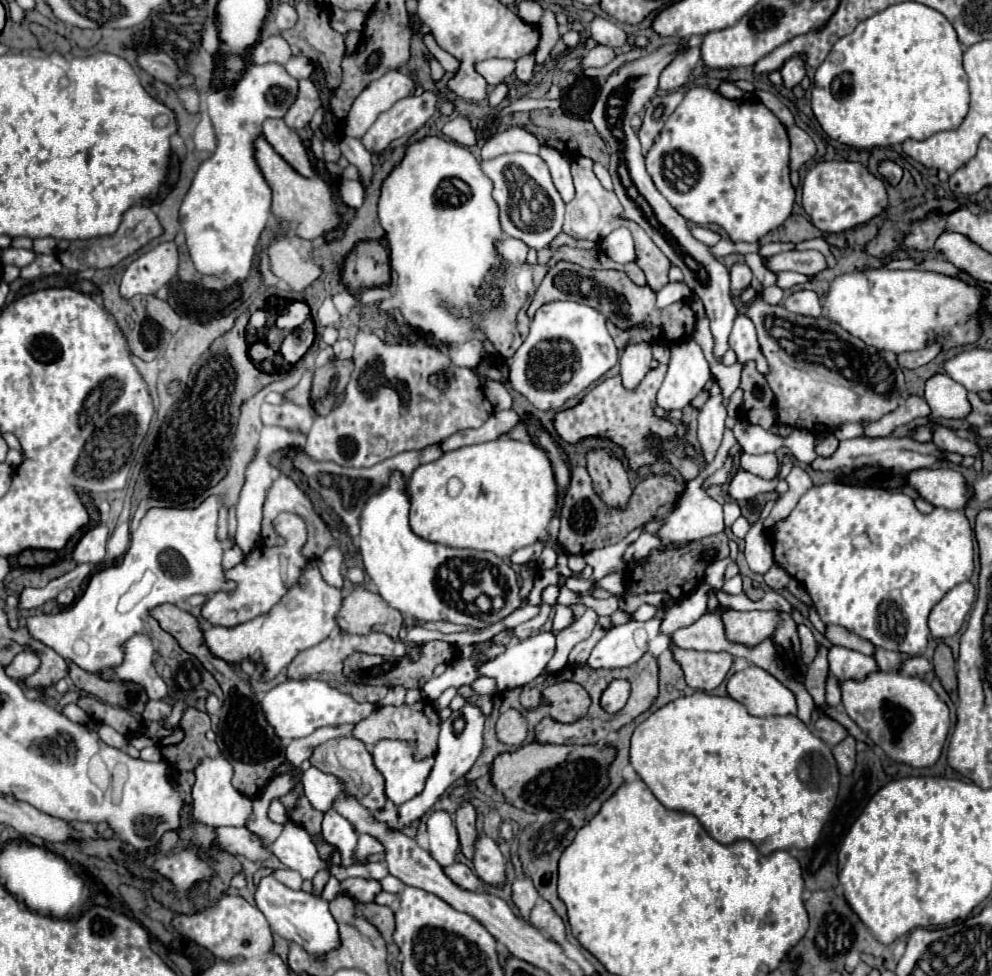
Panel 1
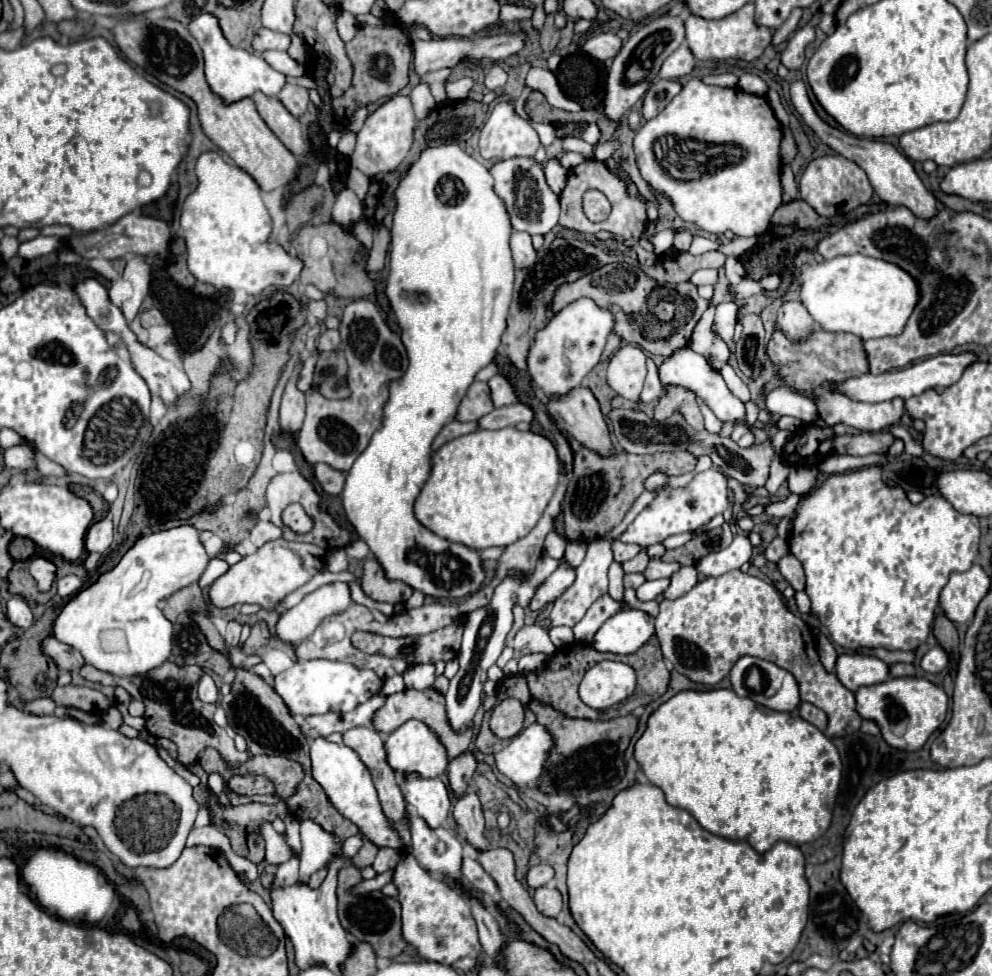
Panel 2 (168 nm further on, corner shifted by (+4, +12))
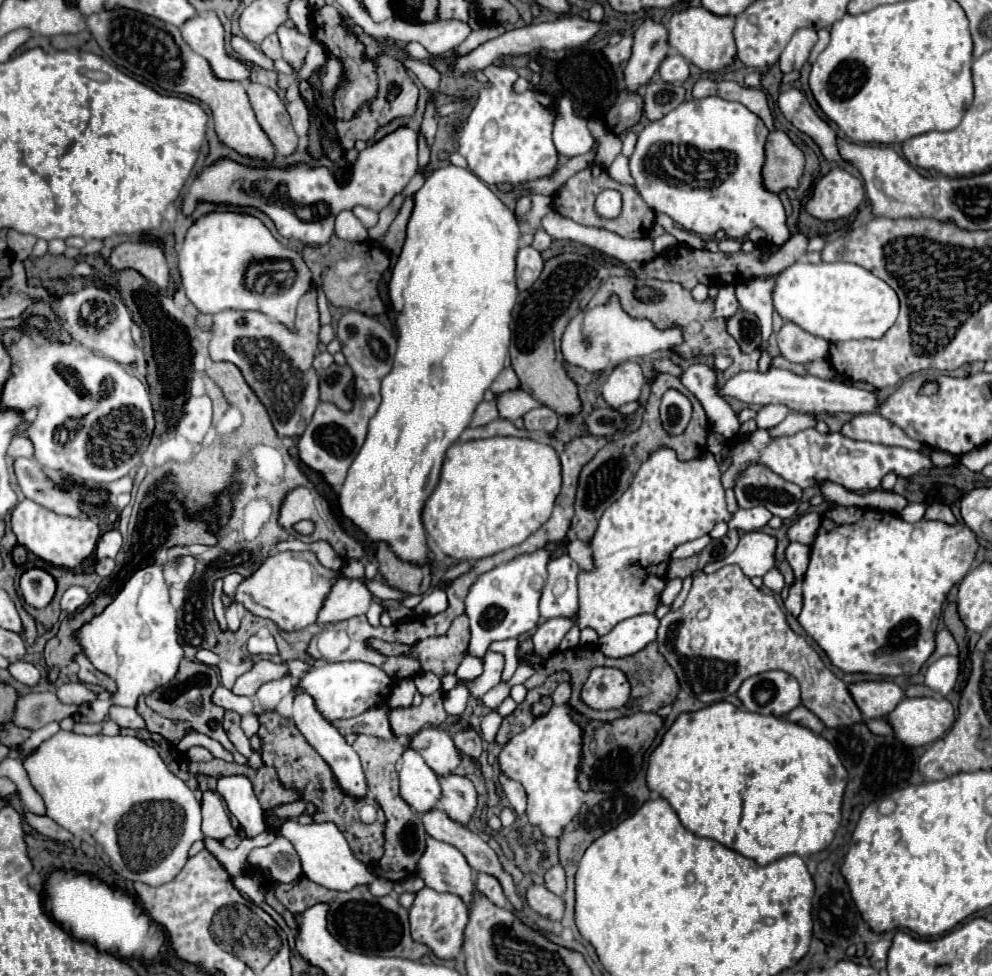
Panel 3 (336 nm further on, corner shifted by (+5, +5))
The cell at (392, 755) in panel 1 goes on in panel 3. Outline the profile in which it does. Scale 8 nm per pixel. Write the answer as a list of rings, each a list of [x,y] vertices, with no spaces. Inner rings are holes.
[[[422,728],[412,736],[408,746],[416,750],[438,776],[448,776],[462,760],[456,752],[452,736],[438,728]]]

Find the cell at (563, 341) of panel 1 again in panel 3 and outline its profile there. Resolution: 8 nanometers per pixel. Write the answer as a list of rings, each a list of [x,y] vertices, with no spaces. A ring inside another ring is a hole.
[[[612,298],[608,304],[596,306],[588,312],[580,312],[570,320],[570,324],[566,326],[564,336],[562,336],[562,354],[564,354],[566,362],[580,366],[584,370],[590,370],[590,372],[598,372],[598,370],[610,370],[616,364],[626,362],[630,358],[666,352],[674,344],[680,344],[680,340],[682,340],[682,336],[680,336],[678,328],[658,330],[648,320],[630,318],[620,308],[618,300]]]

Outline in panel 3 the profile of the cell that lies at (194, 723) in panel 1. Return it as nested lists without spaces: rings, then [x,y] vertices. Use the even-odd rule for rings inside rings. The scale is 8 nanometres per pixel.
[[[182,660],[176,676],[172,678],[172,682],[168,682],[168,684],[162,686],[162,688],[156,688],[154,692],[150,692],[150,694],[146,694],[146,696],[140,696],[136,710],[138,710],[138,714],[146,720],[146,726],[148,726],[148,728],[152,728],[158,718],[166,718],[166,720],[172,720],[172,722],[176,722],[176,724],[182,722],[182,732],[160,732],[160,736],[162,736],[166,742],[170,742],[172,746],[178,746],[178,742],[180,742],[188,732],[196,730],[196,732],[200,732],[200,734],[206,734],[206,736],[218,740],[218,742],[234,756],[234,760],[236,760],[238,764],[244,764],[246,758],[232,746],[232,742],[228,740],[228,736],[226,736],[224,730],[222,730],[222,714],[224,714],[224,708],[214,706],[212,700],[210,700],[210,696],[212,696],[212,692],[214,692],[216,686],[220,686],[216,668],[206,666],[206,664],[202,664],[202,662]]]

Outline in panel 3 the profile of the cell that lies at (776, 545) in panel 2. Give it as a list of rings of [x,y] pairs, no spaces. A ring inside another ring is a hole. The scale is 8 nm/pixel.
[[[746,532],[730,556],[708,564],[704,572],[712,574],[722,566],[736,564],[748,578],[764,576],[770,568],[774,568],[774,550],[776,550],[776,540],[772,536],[764,532]]]

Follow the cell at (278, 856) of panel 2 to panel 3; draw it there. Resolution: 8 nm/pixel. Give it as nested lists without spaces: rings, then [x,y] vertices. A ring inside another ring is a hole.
[[[226,776],[218,780],[216,792],[224,798],[228,810],[238,818],[240,826],[248,836],[266,832],[264,810],[252,792],[252,784],[244,776]]]

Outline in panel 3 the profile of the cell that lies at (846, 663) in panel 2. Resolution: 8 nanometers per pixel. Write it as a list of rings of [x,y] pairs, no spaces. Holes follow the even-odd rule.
[[[862,680],[850,684],[848,688],[866,720],[882,718],[904,698],[904,690],[892,680]]]

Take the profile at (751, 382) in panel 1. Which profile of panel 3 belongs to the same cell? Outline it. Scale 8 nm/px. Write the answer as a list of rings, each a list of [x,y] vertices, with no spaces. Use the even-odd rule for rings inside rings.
[[[738,310],[732,318],[728,318],[728,334],[738,342],[740,352],[754,352],[760,348],[760,322],[754,314],[746,310]]]

